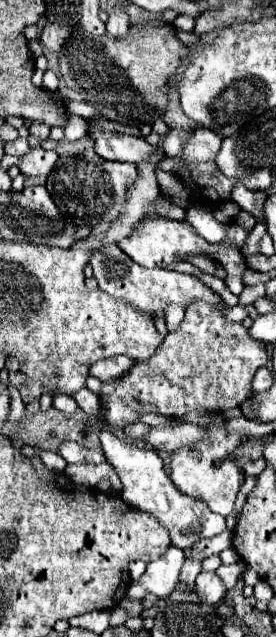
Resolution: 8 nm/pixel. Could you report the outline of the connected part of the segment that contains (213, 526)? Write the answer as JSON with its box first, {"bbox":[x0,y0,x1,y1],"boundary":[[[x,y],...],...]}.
{"bbox":[100,431,226,551],"boundary":[[[110,431],[100,433],[100,443],[102,443],[106,461],[114,467],[116,475],[122,481],[122,499],[136,509],[152,513],[168,529],[168,533],[172,537],[172,545],[186,551],[200,539],[214,537],[226,529],[224,517],[212,513],[202,501],[190,499],[190,497],[182,495],[180,491],[176,491],[174,483],[170,481],[170,477],[164,471],[162,459],[156,455],[156,451],[138,449],[138,447],[118,439]]]}

